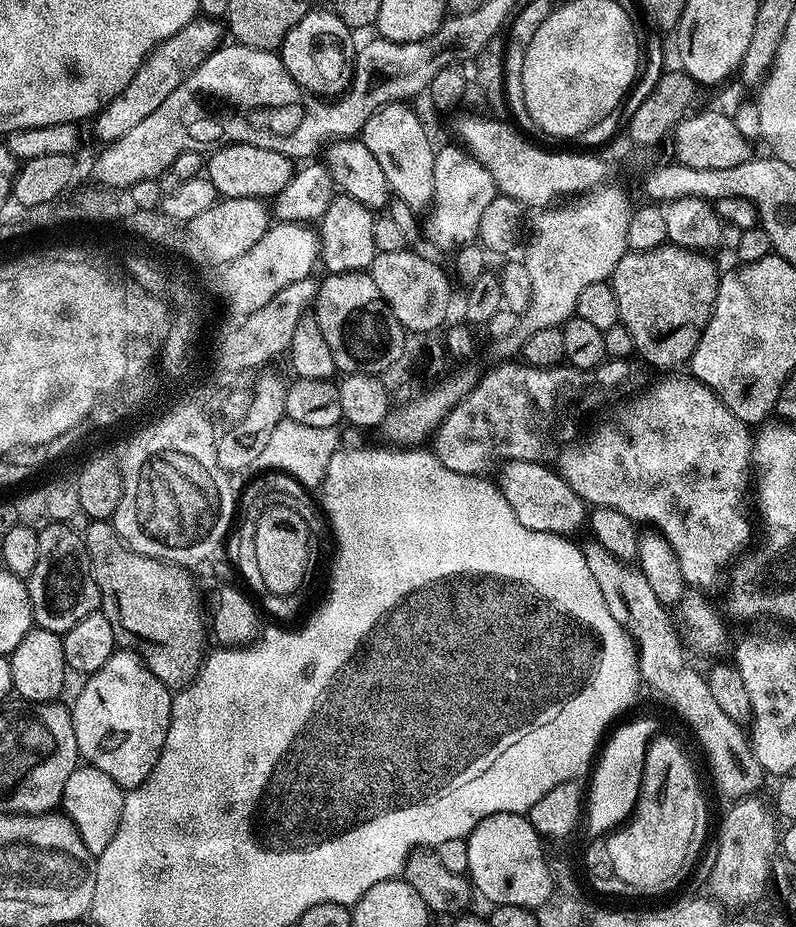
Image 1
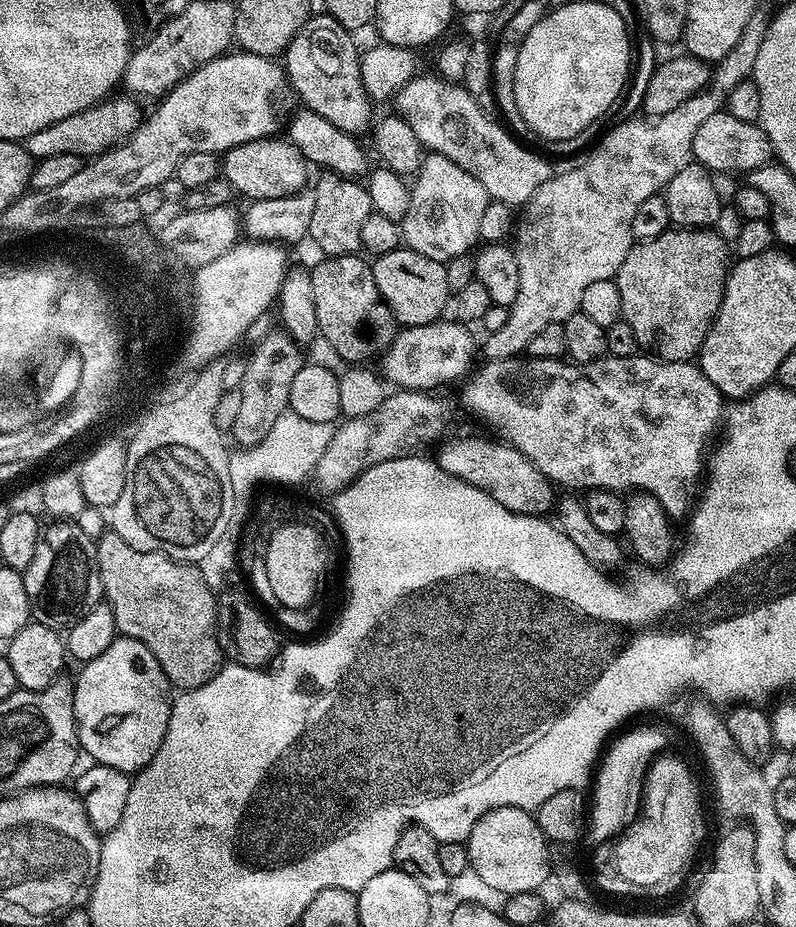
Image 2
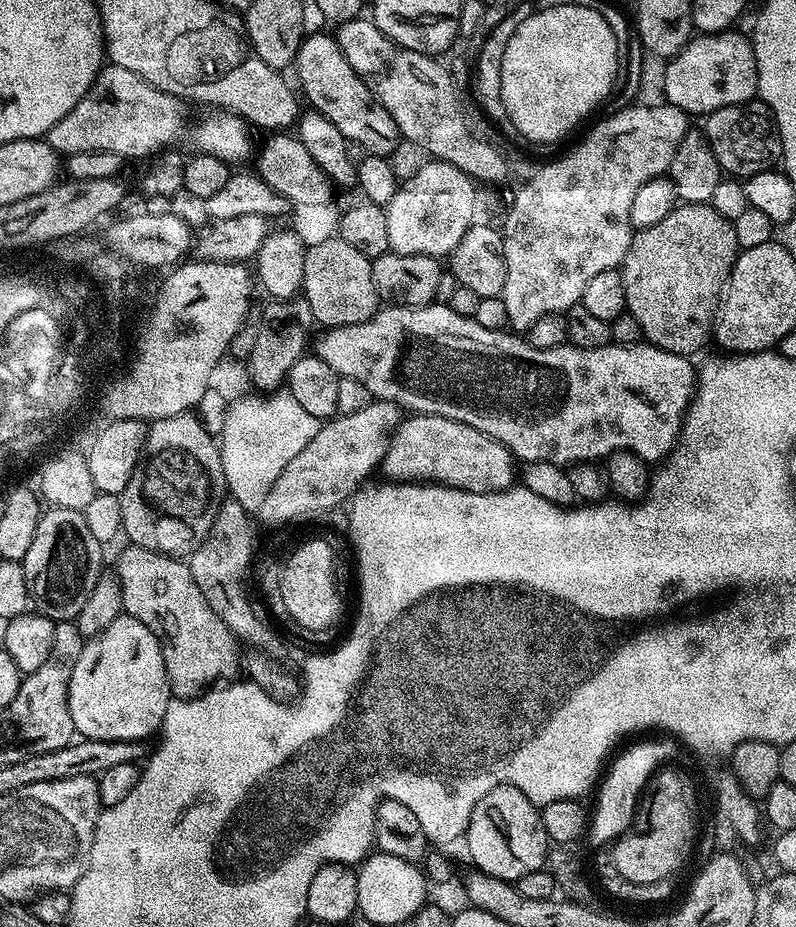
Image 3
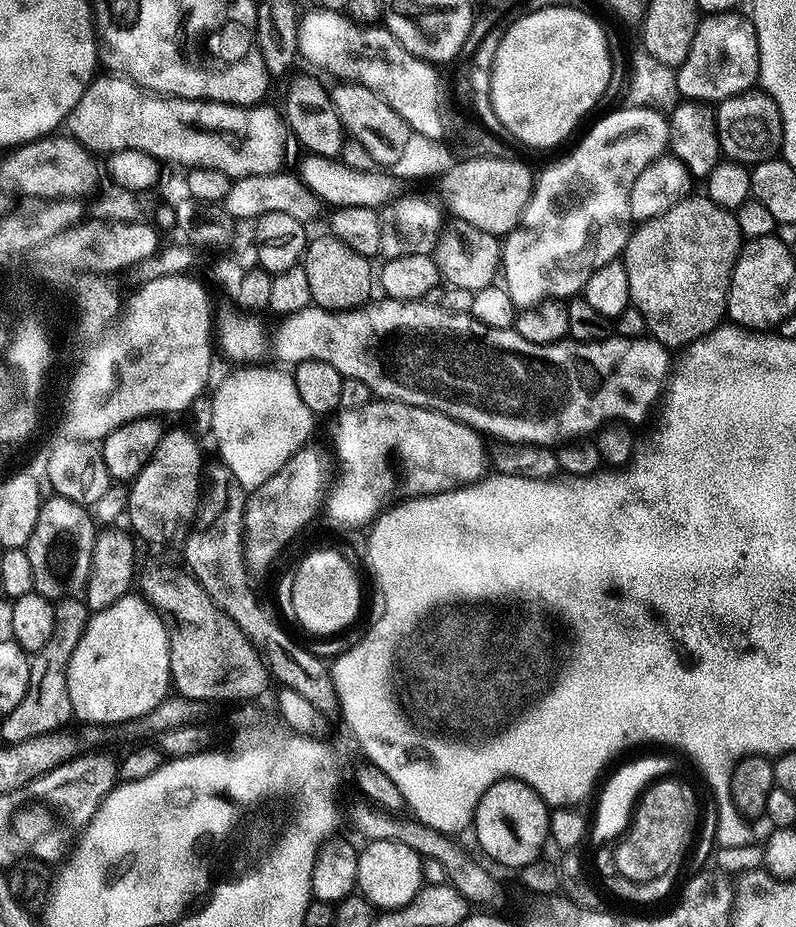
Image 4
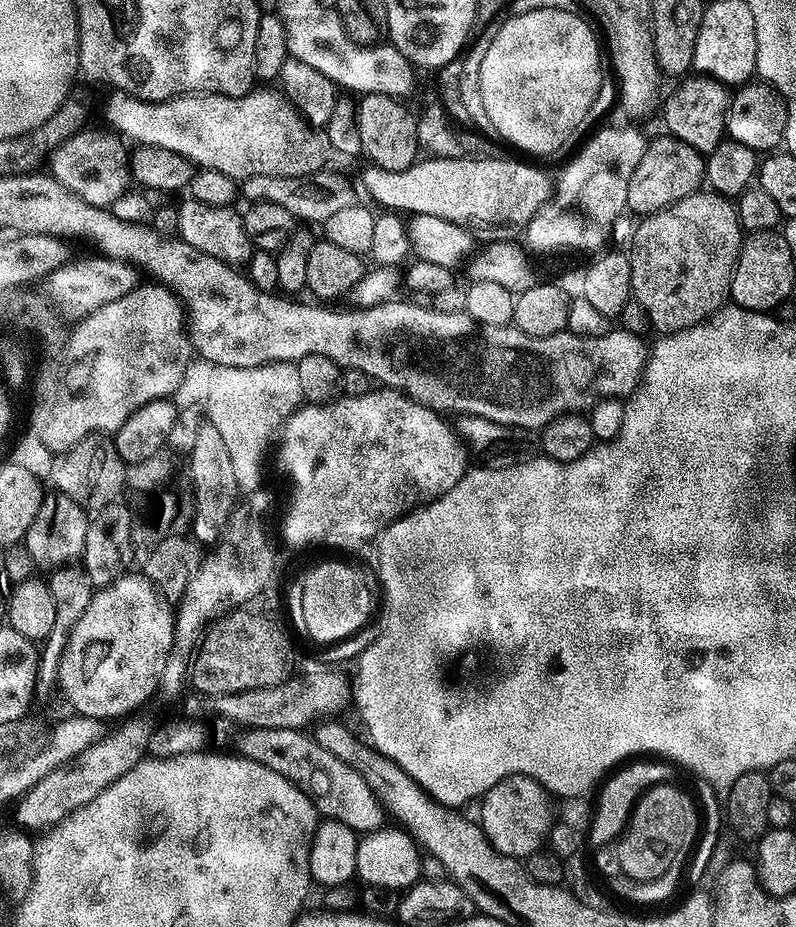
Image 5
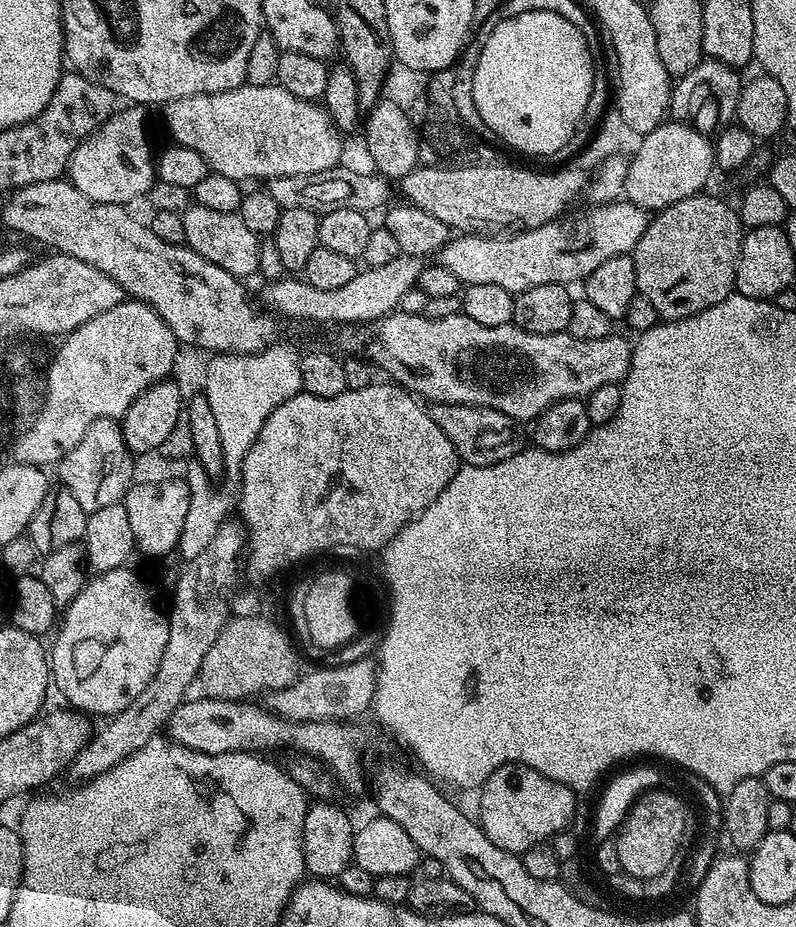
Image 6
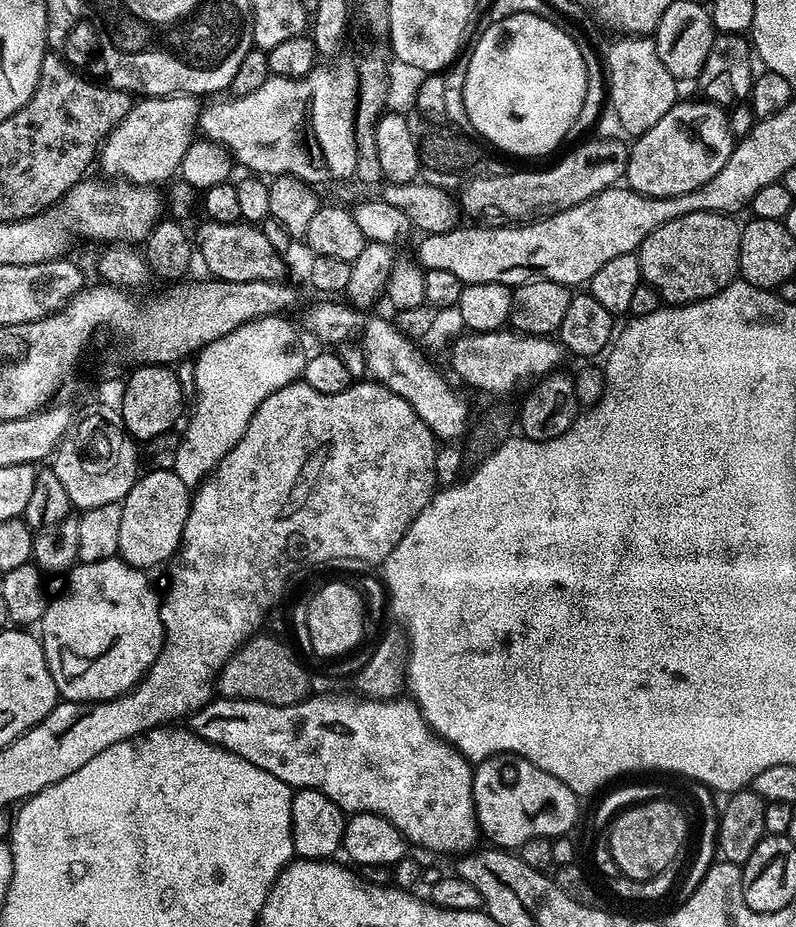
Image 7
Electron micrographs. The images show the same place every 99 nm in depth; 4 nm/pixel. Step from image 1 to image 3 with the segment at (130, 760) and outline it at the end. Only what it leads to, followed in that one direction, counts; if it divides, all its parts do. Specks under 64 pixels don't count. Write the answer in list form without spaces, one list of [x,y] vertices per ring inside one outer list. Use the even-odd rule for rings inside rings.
[[[121,614],[106,630],[85,643],[82,655],[74,665],[74,675],[70,677],[70,718],[77,733],[85,740],[147,741],[147,736],[155,737],[159,733],[169,699],[168,675],[158,638],[142,626],[138,618],[127,614]]]

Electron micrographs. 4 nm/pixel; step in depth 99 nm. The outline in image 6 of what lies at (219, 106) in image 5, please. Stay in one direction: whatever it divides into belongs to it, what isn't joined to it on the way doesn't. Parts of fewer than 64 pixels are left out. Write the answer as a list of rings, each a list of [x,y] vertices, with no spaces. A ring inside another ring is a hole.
[[[275,82],[266,86],[245,83],[241,87],[231,88],[225,92],[209,92],[178,98],[163,105],[162,112],[164,124],[177,145],[193,148],[204,156],[211,171],[226,174],[226,178],[237,182],[245,182],[244,180],[267,182],[276,176],[318,174],[341,163],[342,133],[333,124],[327,109],[319,103],[294,98],[294,94],[290,94]]]

